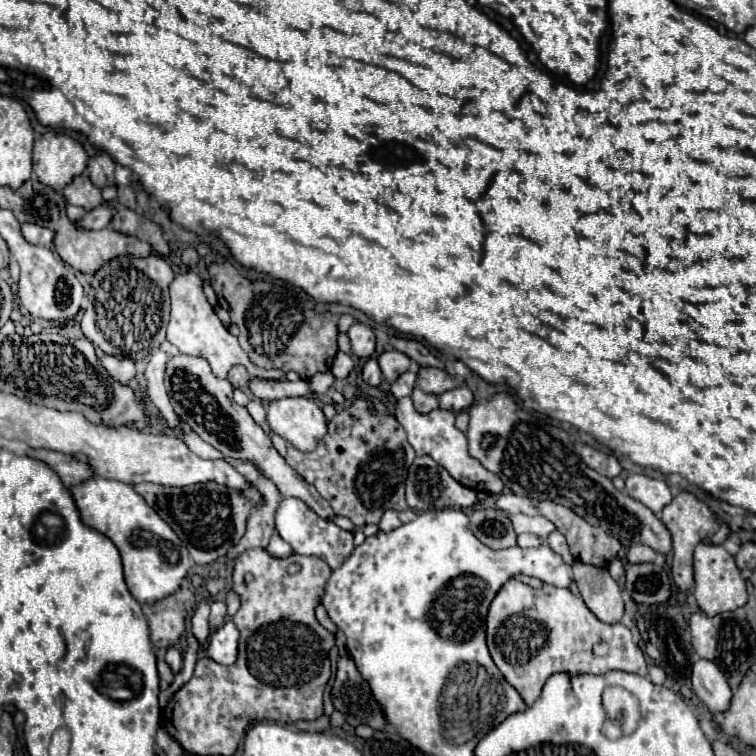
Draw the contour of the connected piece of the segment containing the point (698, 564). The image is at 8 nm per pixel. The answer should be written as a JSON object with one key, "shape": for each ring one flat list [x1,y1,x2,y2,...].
{"shape":[[698,543,694,551,694,597,700,609,706,615,734,611,748,601,746,583,740,575,740,569,734,563,734,557,722,547,712,543]]}

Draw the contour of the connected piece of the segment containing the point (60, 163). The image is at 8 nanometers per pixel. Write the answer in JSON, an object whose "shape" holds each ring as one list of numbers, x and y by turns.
{"shape":[[46,131,34,143,34,175,44,185,62,191,88,163,88,155,80,141,66,133]]}

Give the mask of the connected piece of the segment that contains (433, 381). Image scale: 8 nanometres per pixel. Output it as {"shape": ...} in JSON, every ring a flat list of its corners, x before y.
{"shape":[[420,367,418,369,418,383,416,385,424,393,442,395,444,391,454,389,456,387,456,381,444,369,438,369,438,367]]}

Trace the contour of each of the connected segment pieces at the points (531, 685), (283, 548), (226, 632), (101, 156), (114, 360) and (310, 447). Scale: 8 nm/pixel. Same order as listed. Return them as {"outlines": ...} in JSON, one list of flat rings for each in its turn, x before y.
{"outlines":[[[508,579,490,603,486,615,486,641,496,667,522,695,526,705,538,699,544,681,558,671,572,675,600,675,612,669,636,675,648,673,644,651,634,643,632,633,622,623,602,623,586,607,582,597,554,585,532,589,516,579]],[[274,533,272,535,272,539,270,539,270,545,266,547,266,551,272,555,272,557,290,557,294,551,292,551,292,547,278,535,278,533]],[[224,623,208,637,208,657,220,665,232,665,238,655,238,629,234,623]],[[98,153,96,157,90,159,88,163,88,173,90,173,90,181,94,181,94,185,98,187,106,187,106,185,114,185,114,161,110,155,106,153]],[[102,355,104,369,120,383,130,383,136,377,136,365,128,357,114,357,114,355]],[[312,397,272,401,266,417,270,429,300,451,314,451,326,435,326,417]]]}

